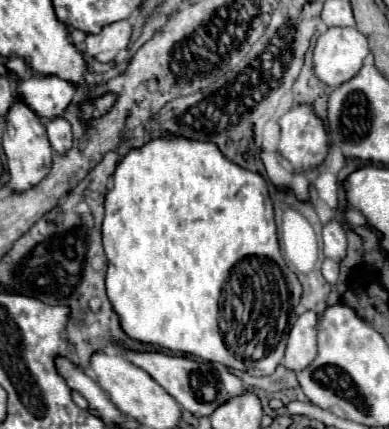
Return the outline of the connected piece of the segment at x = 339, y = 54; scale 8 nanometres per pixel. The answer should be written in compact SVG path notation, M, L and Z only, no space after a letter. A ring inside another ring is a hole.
M329 28L313 48L313 72L323 84L337 88L361 70L367 54L367 38L357 28Z

